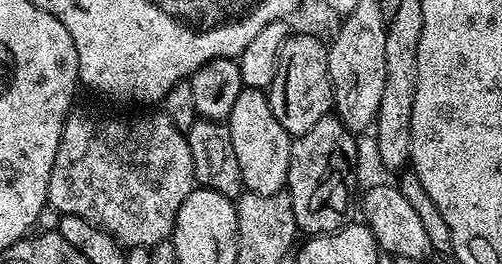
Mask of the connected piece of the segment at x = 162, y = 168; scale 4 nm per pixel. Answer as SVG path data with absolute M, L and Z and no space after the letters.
M166 112L143 114L122 122L119 118L86 118L72 113L63 125L59 151L49 176L47 206L56 210L56 215L79 216L89 224L112 234L124 248L133 246L153 247L172 237L177 212L191 191L196 189L193 172L193 156L187 135L173 124Z

